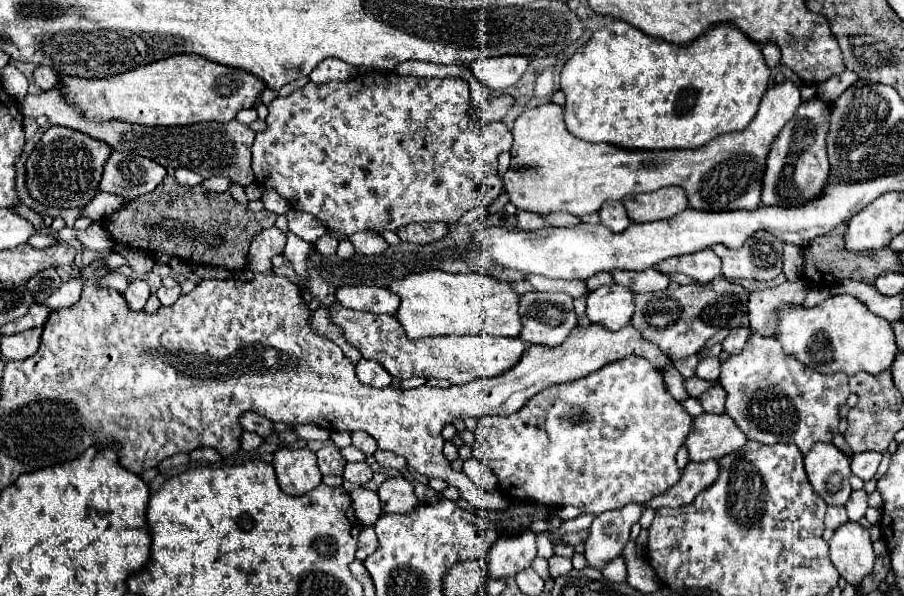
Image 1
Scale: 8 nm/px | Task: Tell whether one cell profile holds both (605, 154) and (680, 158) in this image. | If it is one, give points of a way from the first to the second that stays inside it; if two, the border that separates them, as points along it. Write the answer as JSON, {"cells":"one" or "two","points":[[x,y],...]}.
{"cells":"one","points":[[641,157]]}

